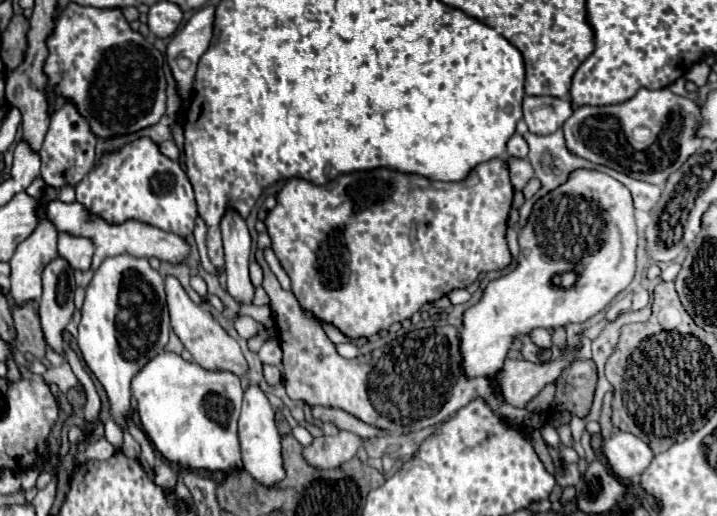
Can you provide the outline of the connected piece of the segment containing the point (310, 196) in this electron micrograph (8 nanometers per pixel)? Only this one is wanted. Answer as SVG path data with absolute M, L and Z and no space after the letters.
M493 158L489 162L479 164L465 180L461 182L433 182L423 176L411 176L405 172L389 170L389 168L375 168L375 170L365 170L365 172L349 172L341 174L335 180L315 186L299 178L291 178L285 182L283 190L277 194L277 206L267 214L265 226L271 236L271 248L277 254L281 266L291 278L293 284L293 294L299 300L299 304L311 312L315 318L321 322L333 324L347 336L373 336L379 330L389 328L395 322L403 322L411 318L415 312L421 310L421 306L431 304L445 294L449 294L455 288L465 288L473 284L481 272L491 272L491 270L505 270L511 264L511 252L507 246L507 218L511 210L511 200L513 200L513 186L509 180L509 166L505 164L505 158Z

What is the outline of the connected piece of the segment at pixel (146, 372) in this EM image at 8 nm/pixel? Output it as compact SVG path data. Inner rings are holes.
M163 352L159 356L155 356L153 360L147 362L147 366L133 378L133 396L137 398L137 414L141 418L141 426L145 430L145 434L149 436L149 440L153 442L153 446L159 450L159 454L163 458L167 458L169 462L175 462L179 466L185 466L185 468L203 468L203 470L209 470L209 472L225 472L225 474L235 474L237 468L241 468L241 446L239 446L239 440L237 440L237 420L239 420L239 412L241 412L241 400L243 400L243 390L239 386L239 378L233 376L231 372L209 372L205 368L201 368L199 364L195 362L185 362L179 354L171 354L171 352Z

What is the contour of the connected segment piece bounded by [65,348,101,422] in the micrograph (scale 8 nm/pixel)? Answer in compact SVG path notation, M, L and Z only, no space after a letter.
M65 348L65 356L67 356L67 360L69 360L69 364L71 364L73 372L75 372L75 376L79 378L79 382L81 382L81 386L85 390L85 396L87 396L87 402L85 402L85 420L93 422L97 418L97 414L99 414L99 408L101 408L101 400L97 396L95 384L93 384L91 376L87 374L87 370L83 368L81 360L77 358L77 354L71 348Z

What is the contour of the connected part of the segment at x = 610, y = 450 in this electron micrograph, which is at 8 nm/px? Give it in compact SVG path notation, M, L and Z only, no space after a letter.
M615 430L615 434L603 442L603 454L609 460L613 474L623 480L639 476L653 460L653 450L649 444L629 432L619 430Z

